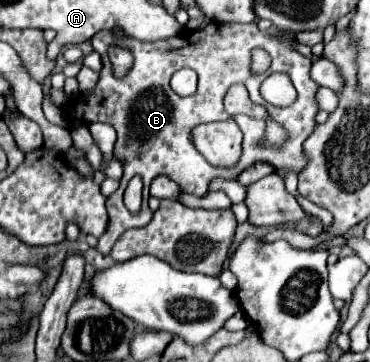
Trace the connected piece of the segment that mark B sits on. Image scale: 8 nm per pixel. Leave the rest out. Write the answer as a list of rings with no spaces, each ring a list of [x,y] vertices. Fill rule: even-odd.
[[[210,22],[202,30],[184,30],[178,36],[172,36],[166,40],[156,40],[156,42],[141,42],[132,36],[118,38],[114,30],[100,30],[100,32],[96,32],[96,36],[92,36],[90,42],[92,42],[92,48],[102,56],[100,78],[92,90],[88,90],[86,94],[80,94],[76,100],[72,100],[68,104],[68,108],[64,110],[64,114],[70,122],[78,122],[78,112],[84,112],[82,114],[84,122],[88,122],[88,124],[90,122],[108,122],[118,132],[118,140],[114,144],[114,154],[124,166],[124,176],[120,180],[120,188],[106,202],[110,224],[108,224],[108,232],[104,232],[104,236],[100,236],[98,246],[96,246],[102,254],[110,254],[112,246],[120,238],[120,232],[124,234],[130,228],[146,226],[152,220],[152,210],[148,208],[146,200],[148,200],[150,182],[156,176],[168,176],[186,194],[206,196],[208,184],[212,182],[212,178],[222,176],[222,178],[234,180],[240,170],[244,170],[256,162],[272,164],[276,168],[278,176],[284,176],[288,170],[292,170],[294,174],[300,174],[304,170],[308,160],[304,156],[302,142],[316,128],[316,120],[314,120],[318,114],[316,92],[320,86],[310,78],[312,58],[302,56],[294,48],[298,42],[296,42],[296,34],[292,30],[284,30],[284,34],[280,38],[276,38],[272,34],[258,30],[256,22],[250,22],[250,24]],[[110,44],[120,44],[134,52],[136,62],[134,62],[132,70],[128,72],[128,76],[122,80],[112,76],[112,64],[110,64],[110,58],[106,52]],[[254,48],[266,50],[272,58],[272,64],[264,74],[254,74],[250,70]],[[180,68],[192,68],[198,74],[198,90],[196,90],[196,94],[186,96],[186,98],[178,96],[170,88],[170,76]],[[272,72],[288,72],[290,74],[290,78],[298,90],[298,98],[292,106],[278,108],[278,106],[268,104],[260,96],[260,84]],[[238,82],[248,88],[254,102],[258,102],[266,108],[270,118],[276,118],[276,122],[280,122],[290,132],[290,138],[288,138],[284,150],[260,150],[256,146],[256,138],[262,138],[262,134],[264,134],[264,126],[266,126],[264,120],[254,120],[250,116],[236,114],[232,118],[244,132],[244,154],[240,156],[238,164],[234,164],[230,168],[216,168],[194,148],[194,144],[190,142],[190,130],[202,122],[228,120],[230,116],[224,110],[222,98],[224,98],[226,90]],[[134,176],[140,176],[144,182],[144,202],[142,202],[140,212],[136,212],[136,214],[128,212],[128,208],[122,202],[122,194],[124,194],[130,178],[134,178]]]

